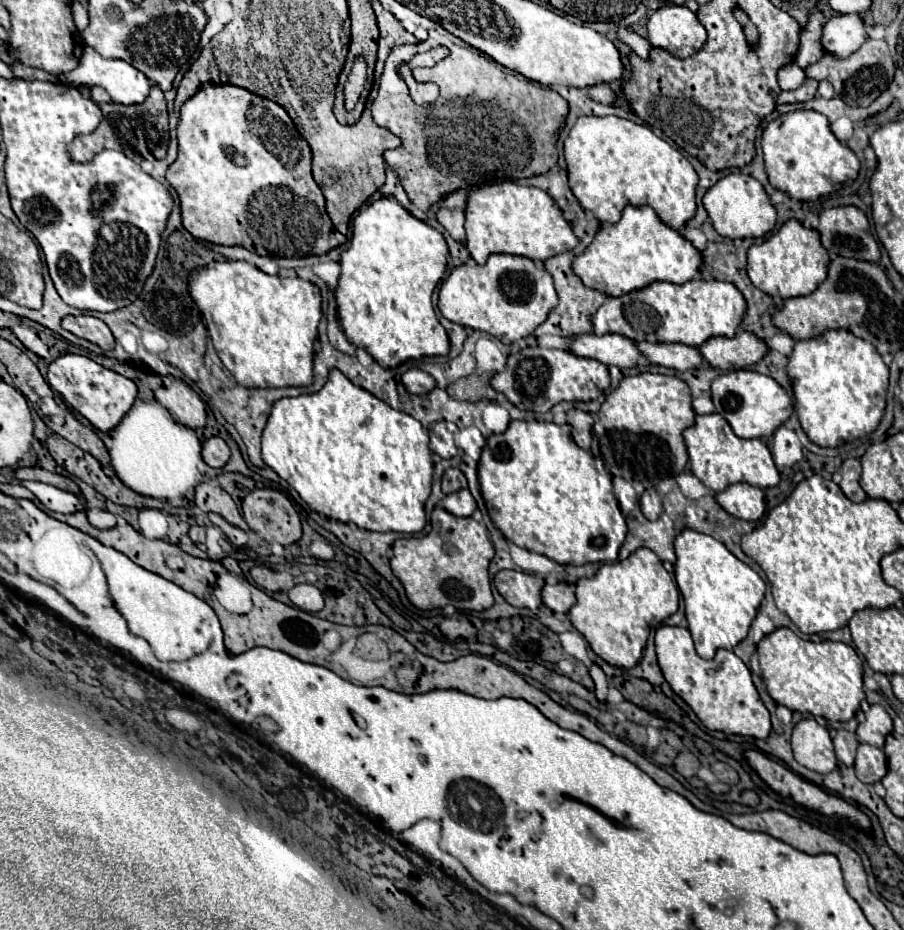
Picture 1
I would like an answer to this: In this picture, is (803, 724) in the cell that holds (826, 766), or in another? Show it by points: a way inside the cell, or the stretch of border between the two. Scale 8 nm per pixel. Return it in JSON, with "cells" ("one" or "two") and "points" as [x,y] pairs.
{"cells":"one","points":[[813,759]]}

